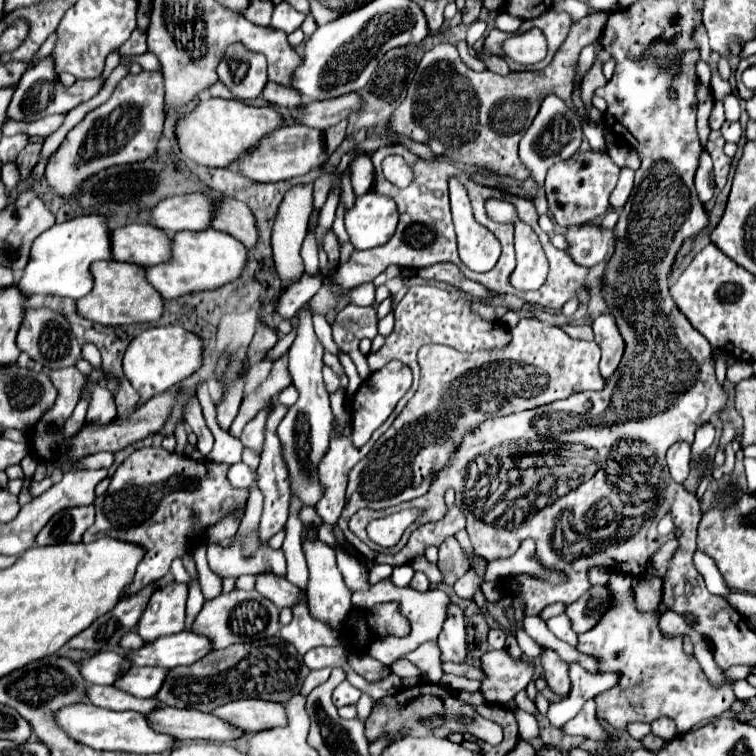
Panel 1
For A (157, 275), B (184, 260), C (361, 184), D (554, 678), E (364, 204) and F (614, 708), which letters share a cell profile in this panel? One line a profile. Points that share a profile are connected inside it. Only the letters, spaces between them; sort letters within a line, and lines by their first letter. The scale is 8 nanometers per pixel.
A B
C
D
E
F

